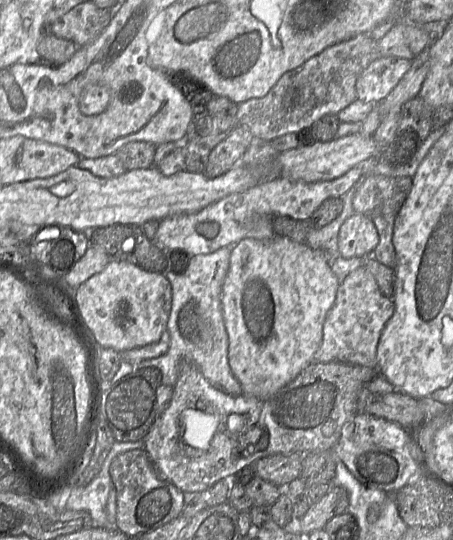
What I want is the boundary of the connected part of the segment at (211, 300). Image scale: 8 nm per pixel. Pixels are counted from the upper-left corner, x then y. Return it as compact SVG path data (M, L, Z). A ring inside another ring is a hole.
M225 246L209 254L192 256L183 273L163 273L172 288L172 308L167 322L169 349L161 357L130 362L133 371L146 367L157 368L162 373L162 384L174 387L179 378L181 363L190 361L218 390L232 396L243 394L241 384L229 365L229 338L221 305L222 285L229 270L231 250L232 246Z

